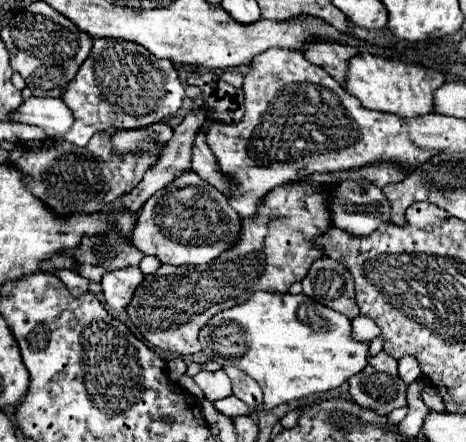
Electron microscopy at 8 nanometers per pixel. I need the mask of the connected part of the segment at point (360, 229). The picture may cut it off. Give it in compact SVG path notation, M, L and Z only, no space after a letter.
M344 182L330 190L334 226L354 236L372 234L380 222L390 220L390 206L384 192L372 184Z

